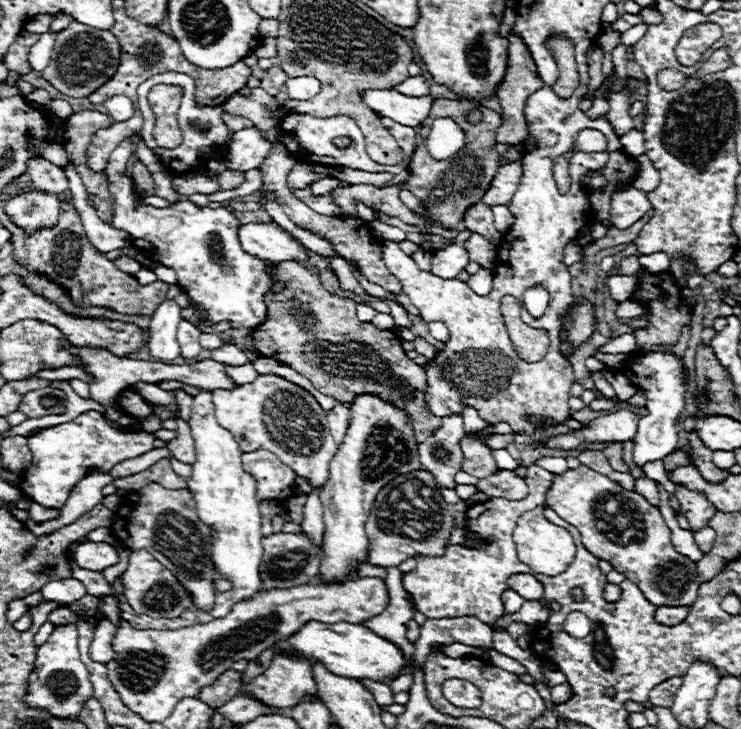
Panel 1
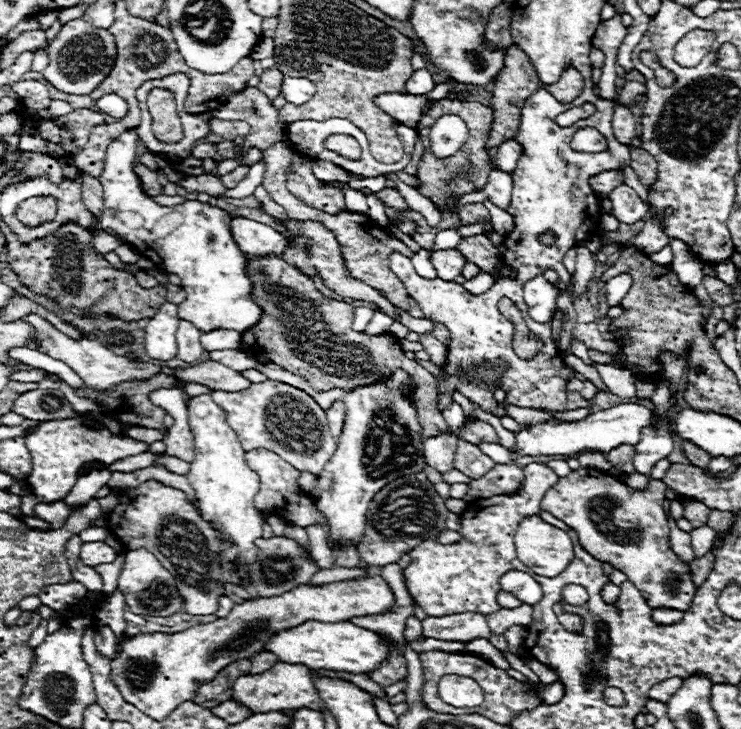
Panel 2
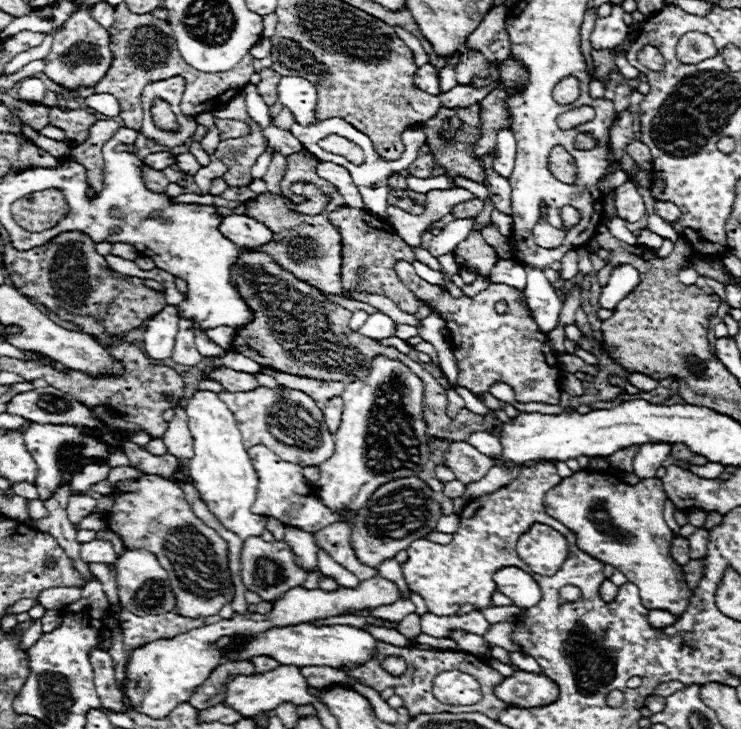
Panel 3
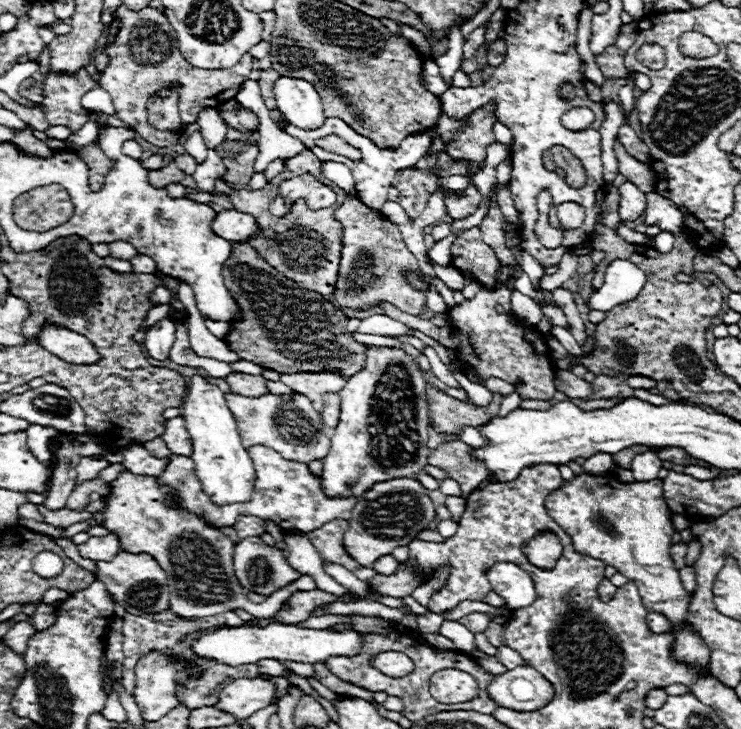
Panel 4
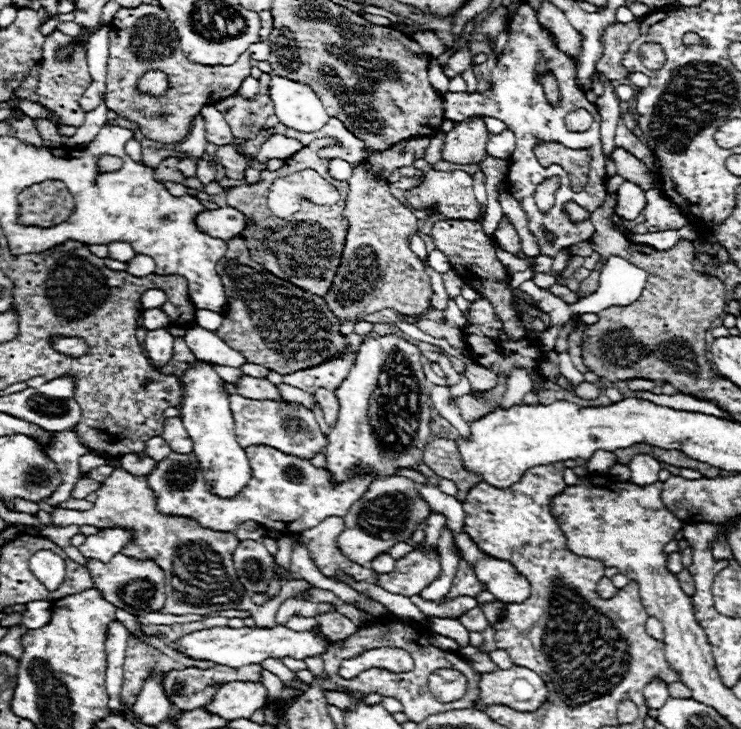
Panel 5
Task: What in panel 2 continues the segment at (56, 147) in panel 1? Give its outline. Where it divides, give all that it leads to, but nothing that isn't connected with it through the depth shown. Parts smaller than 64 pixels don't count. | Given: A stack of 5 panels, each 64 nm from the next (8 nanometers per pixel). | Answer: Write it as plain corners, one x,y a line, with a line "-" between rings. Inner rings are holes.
24,134
20,136
20,148
22,150
34,150
34,152
44,152
44,154
50,154
44,146
44,140
40,136
30,136
30,134

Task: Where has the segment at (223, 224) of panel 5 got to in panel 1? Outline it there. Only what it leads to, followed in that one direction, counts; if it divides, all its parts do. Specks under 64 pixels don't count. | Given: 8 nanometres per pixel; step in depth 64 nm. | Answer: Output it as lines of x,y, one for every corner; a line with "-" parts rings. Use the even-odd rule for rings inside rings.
240,224
238,226
238,238
244,246
244,252
262,258
266,262
282,262
282,260
296,260
296,262
308,262
308,254
304,248
286,234
284,230
272,226
272,224

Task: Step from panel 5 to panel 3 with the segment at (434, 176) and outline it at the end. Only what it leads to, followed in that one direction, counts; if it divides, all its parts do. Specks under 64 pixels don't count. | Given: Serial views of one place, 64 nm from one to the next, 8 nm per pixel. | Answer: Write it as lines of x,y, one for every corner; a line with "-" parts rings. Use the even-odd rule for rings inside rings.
472,198
472,200
456,204
452,208
452,216
454,218
472,218
472,216
478,216
480,210
482,210
482,200
480,198

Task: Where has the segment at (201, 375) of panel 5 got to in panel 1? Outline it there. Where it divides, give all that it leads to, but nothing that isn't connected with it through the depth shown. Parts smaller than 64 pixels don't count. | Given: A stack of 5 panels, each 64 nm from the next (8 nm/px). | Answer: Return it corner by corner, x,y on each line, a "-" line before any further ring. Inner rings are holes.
200,392
194,396
192,414
190,414
190,430
196,442
196,462
192,464
192,476
188,480
188,488
194,494
196,510
200,520
210,526
212,536
212,562
220,574
230,576
234,590
218,592
216,604
212,608
212,616
224,616
236,602
252,598
260,590
258,566
262,562
264,548
260,544
260,510
256,502
256,478
244,472
242,468
242,450
234,436
224,430
216,420
216,408
212,404
210,392

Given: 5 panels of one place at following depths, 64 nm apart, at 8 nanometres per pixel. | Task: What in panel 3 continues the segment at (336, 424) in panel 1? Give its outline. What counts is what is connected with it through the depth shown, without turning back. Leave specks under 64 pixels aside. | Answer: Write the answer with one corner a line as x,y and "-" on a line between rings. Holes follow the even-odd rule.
334,396
326,402
326,408
324,408
324,422
326,422
328,430
332,430
332,432
338,430
340,416
342,416
342,398

